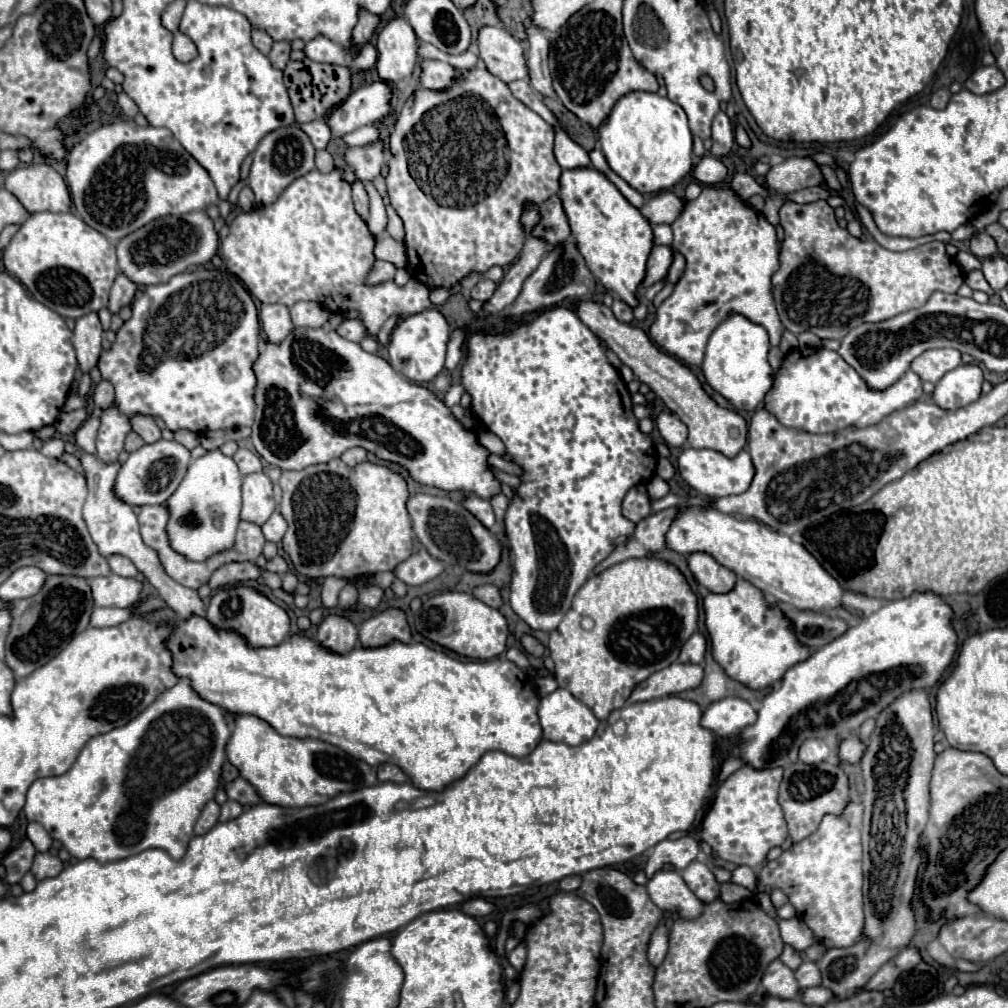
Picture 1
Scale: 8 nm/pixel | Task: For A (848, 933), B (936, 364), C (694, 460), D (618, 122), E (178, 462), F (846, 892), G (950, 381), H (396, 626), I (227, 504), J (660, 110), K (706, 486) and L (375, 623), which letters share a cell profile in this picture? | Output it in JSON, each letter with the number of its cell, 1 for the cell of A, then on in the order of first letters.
{"A":1,"B":2,"C":3,"D":4,"E":5,"F":1,"G":6,"H":7,"I":8,"J":4,"K":3,"L":7}

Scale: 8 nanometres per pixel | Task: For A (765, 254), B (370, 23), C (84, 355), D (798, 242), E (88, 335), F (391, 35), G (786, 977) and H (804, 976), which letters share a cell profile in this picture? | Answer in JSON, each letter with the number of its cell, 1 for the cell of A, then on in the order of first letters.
{"A":1,"B":2,"C":3,"D":4,"E":3,"F":5,"G":6,"H":7}

